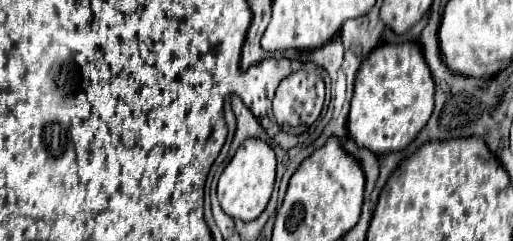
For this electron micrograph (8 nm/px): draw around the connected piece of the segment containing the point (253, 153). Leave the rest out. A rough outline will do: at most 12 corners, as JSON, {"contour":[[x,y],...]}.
{"contour":[[246,139],[218,181],[232,219],[254,221],[268,205],[274,149]]}

